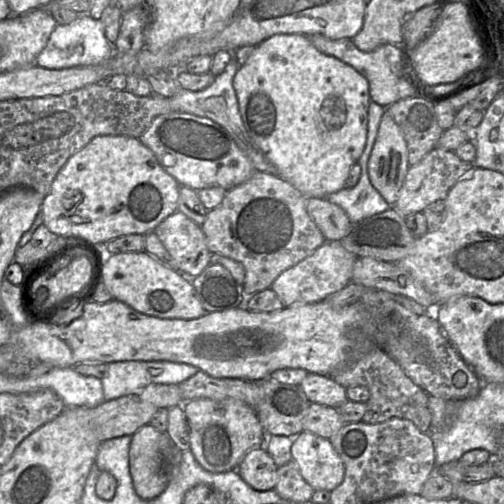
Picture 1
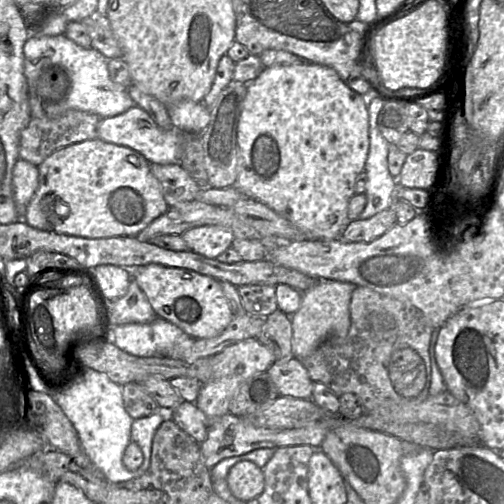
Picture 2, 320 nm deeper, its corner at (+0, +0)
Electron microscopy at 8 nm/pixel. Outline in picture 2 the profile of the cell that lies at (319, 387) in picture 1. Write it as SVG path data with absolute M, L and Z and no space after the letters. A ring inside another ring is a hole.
M297 358L277 360L266 372L280 395L312 399L314 382L305 366Z

